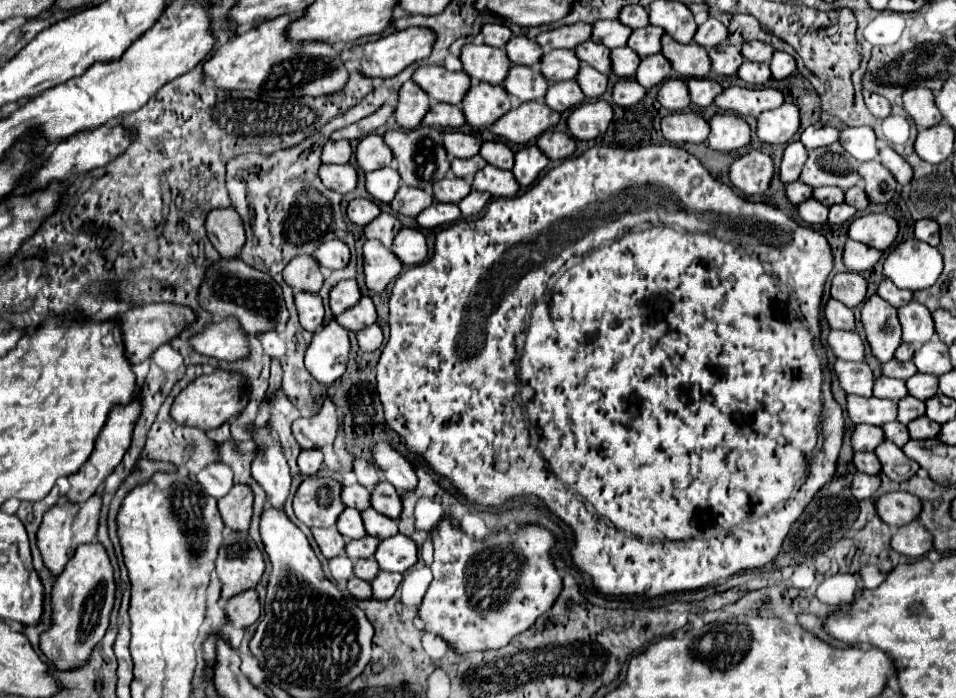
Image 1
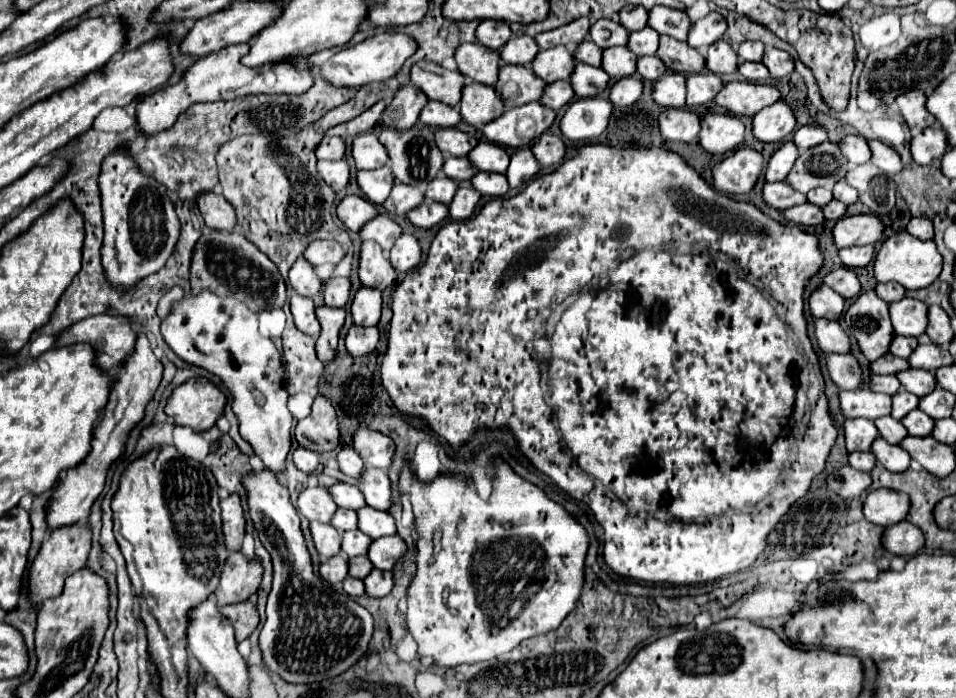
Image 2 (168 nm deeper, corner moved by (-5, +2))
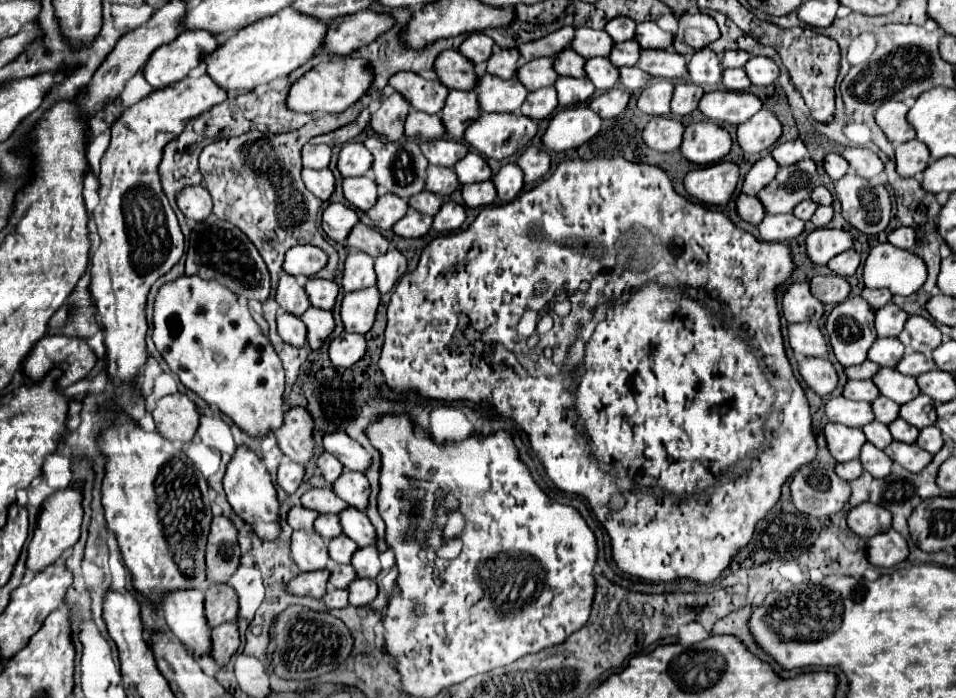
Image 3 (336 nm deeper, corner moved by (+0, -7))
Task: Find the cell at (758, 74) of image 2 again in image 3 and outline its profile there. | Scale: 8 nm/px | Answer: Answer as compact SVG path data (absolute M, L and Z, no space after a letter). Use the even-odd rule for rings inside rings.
M724 69L722 83L726 89L732 91L746 91L750 87L750 79L744 69Z

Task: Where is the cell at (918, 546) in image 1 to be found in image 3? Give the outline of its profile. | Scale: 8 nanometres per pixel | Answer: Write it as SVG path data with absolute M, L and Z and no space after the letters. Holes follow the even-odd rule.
M890 529L866 541L868 561L876 567L896 567L898 563L908 559L908 543L898 535L898 531Z

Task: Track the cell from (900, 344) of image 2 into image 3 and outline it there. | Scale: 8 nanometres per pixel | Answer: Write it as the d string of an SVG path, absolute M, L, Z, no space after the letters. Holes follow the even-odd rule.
M876 339L868 351L870 361L878 363L880 367L890 367L890 369L898 365L902 355L904 355L904 347L902 343L898 343L898 339Z

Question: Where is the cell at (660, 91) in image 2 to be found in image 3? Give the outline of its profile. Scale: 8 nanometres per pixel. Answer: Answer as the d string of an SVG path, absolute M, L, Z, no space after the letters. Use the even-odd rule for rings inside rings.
M668 79L654 81L646 85L638 97L638 109L652 117L670 115L670 99L674 93L674 83Z

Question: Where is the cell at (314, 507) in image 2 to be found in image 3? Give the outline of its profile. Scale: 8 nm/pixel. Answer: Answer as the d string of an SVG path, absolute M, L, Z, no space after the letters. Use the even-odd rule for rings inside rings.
M294 505L288 513L288 523L292 525L292 529L304 529L304 531L312 531L314 529L314 519L318 517L318 511L310 511L308 507L302 505Z

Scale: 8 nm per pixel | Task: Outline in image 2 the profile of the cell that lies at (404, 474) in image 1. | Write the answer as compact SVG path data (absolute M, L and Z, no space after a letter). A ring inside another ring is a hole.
M357 428L351 436L351 446L363 458L365 466L375 466L381 470L387 470L391 466L395 444L385 434L367 428Z

